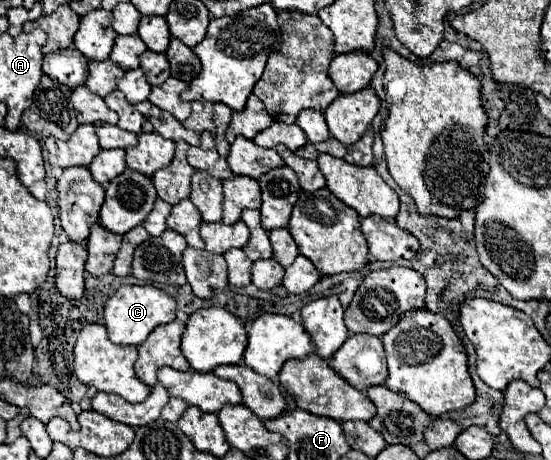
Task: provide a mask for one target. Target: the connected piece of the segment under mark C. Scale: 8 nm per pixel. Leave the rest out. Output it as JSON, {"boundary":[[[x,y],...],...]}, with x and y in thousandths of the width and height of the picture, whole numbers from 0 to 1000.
{"boundary":[[[221,622],[207,643],[192,652],[189,665],[189,709],[196,735],[218,752],[250,752],[269,735],[269,726],[319,691],[319,652],[298,639],[283,622]]]}

